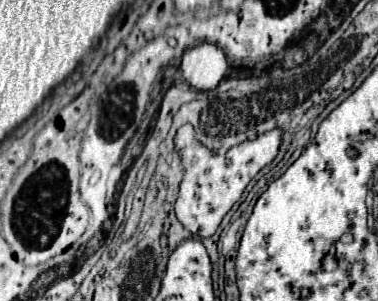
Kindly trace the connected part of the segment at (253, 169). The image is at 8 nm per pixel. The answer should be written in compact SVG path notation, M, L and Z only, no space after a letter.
M192 125L182 126L175 135L175 149L181 155L185 177L179 187L175 215L183 223L183 227L197 237L215 235L225 213L233 207L233 203L241 199L247 183L277 157L281 147L281 133L283 131L267 131L255 141L245 141L237 147L231 147L225 155L213 155L207 147L197 143L197 139L193 137L196 133Z

